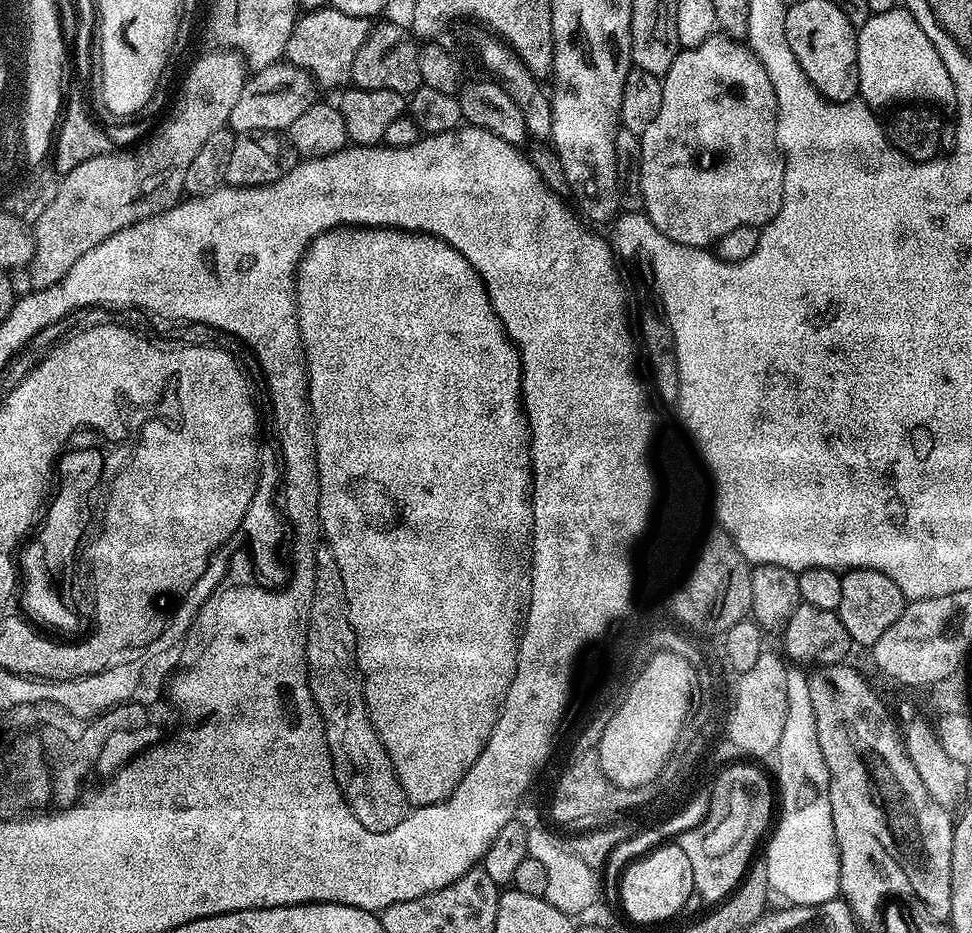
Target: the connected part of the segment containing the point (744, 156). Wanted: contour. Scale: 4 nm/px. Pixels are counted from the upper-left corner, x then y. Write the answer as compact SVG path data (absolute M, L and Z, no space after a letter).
M714 34L693 48L685 48L674 58L670 70L662 77L662 107L654 117L654 122L639 133L642 146L642 170L640 185L644 199L643 211L650 218L652 225L666 238L674 242L682 242L682 246L711 249L726 238L730 230L738 230L738 226L754 226L760 228L769 224L778 214L782 206L782 186L784 185L784 154L780 151L780 143L776 137L776 98L774 86L770 86L770 74L766 74L766 66L753 54L743 39L733 38L728 34Z

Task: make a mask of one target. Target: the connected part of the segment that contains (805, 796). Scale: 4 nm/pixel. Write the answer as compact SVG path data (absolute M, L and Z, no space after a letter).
M796 784L796 814L779 815L767 841L768 886L785 896L792 906L821 904L840 896L840 851L834 838L828 787L824 784Z

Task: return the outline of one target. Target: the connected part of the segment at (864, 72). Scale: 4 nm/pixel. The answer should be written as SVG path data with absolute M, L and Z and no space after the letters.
M897 6L886 10L886 14L871 15L868 20L856 33L856 66L858 70L858 82L860 83L860 90L858 93L859 99L864 100L873 110L881 110L887 104L891 106L899 105L901 102L919 102L924 106L937 106L941 104L942 107L948 110L956 107L956 87L954 86L954 78L950 78L950 70L946 70L946 62L942 62L942 54L938 54L938 50L934 50L934 42L930 42L930 38L926 38L926 30L922 30L922 26L918 26L918 22L912 15L908 13L907 7Z

